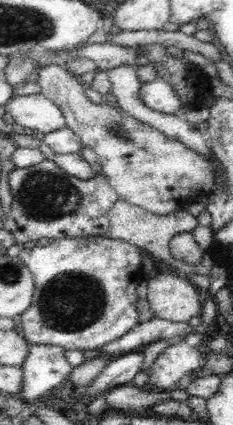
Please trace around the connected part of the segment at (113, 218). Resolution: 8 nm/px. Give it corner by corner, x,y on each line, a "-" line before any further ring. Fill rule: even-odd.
119,199
108,211
107,218
109,220
109,227
106,233
107,237
127,241
129,244
137,246
141,251
147,252
151,256
161,258
167,265
171,267
174,266
181,275
184,273
195,273
209,277
211,268
215,266
215,261
212,259
201,261
197,266
189,266
189,264
173,258
169,252
170,241
174,235
183,232
192,232
193,229
198,226
197,216
193,216
191,213
188,213
187,210
175,209
175,211
171,213
171,216
166,217
145,211
136,205

